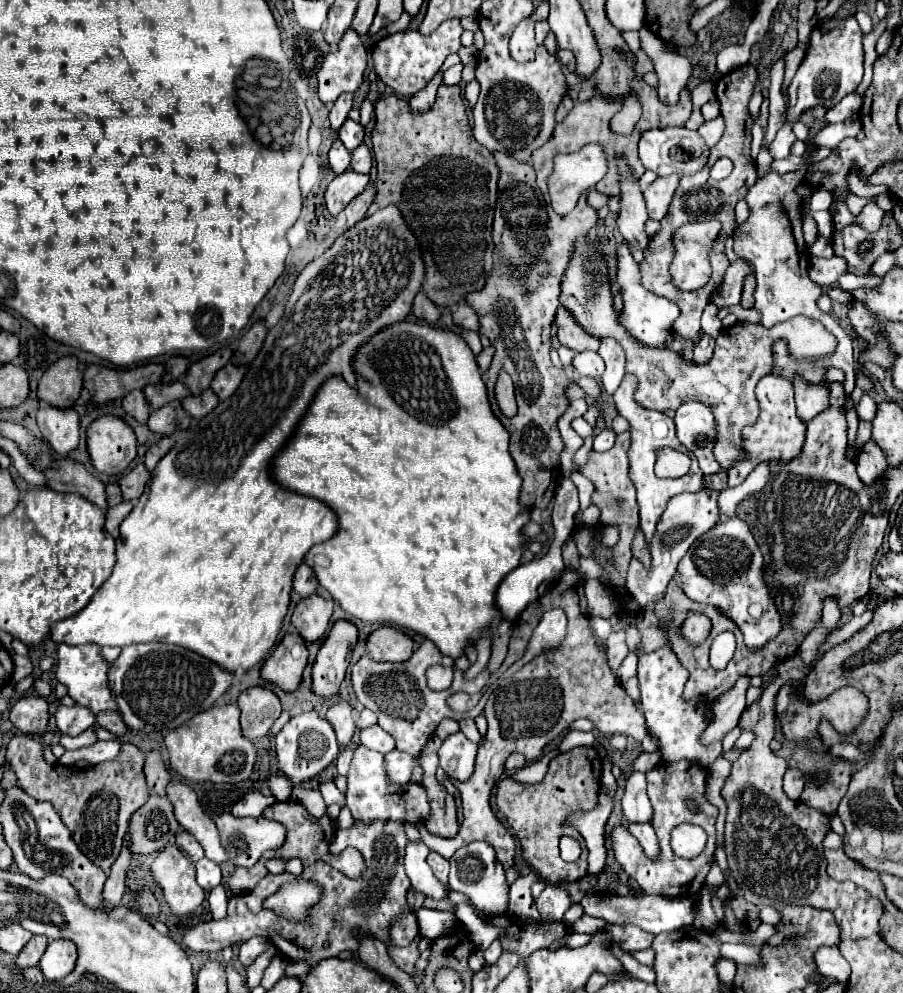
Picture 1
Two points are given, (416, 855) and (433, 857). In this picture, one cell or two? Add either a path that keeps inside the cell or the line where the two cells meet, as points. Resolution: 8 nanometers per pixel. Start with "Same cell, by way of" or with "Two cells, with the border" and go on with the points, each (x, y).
Two cells, with the border (431, 851), (427, 857), (428, 864), (432, 867), (434, 876), (436, 876), (438, 880), (447, 883)

